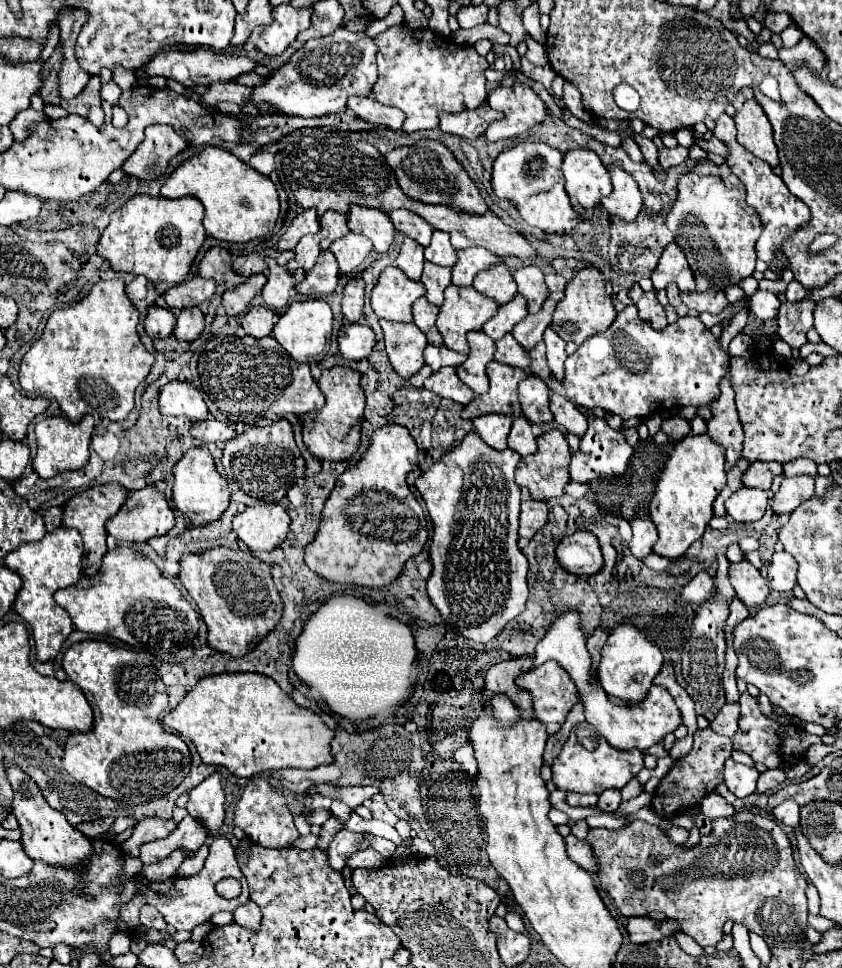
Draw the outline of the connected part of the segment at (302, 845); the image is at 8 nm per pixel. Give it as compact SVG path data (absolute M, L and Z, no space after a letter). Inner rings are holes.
M307 834L307 836L299 836L299 840L295 844L289 844L287 848L293 848L293 850L309 850L309 848L315 846L315 842L317 842L317 836Z

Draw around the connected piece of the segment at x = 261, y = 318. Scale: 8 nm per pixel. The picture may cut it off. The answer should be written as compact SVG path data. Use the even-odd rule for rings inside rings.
M253 306L241 320L241 326L245 330L245 334L253 336L253 338L265 338L271 334L273 326L275 326L277 314L267 308L267 306Z

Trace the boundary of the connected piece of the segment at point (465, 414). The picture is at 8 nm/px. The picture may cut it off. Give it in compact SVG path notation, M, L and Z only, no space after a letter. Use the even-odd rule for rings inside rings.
M489 362L487 364L487 376L491 382L491 388L485 396L477 396L471 404L467 404L461 412L461 418L477 418L483 414L507 414L513 416L521 412L519 404L519 394L517 394L517 384L527 378L525 370L499 364L499 362Z

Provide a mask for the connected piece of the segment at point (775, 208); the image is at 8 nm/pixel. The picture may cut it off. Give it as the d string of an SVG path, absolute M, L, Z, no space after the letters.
M727 114L719 116L719 118L717 118L717 126L713 128L713 136L719 140L723 140L723 142L727 142L727 148L729 148L729 152L731 152L731 154L727 156L727 162L729 162L733 174L737 174L739 180L741 180L741 182L745 184L745 188L747 188L747 204L753 206L753 208L759 212L761 222L763 222L763 232L761 232L761 238L757 240L757 256L759 256L759 260L771 264L773 272L779 274L779 268L775 266L775 262L777 262L777 258L775 258L775 248L781 248L783 240L785 240L787 236L795 234L795 230L797 230L803 222L807 222L807 218L809 218L811 214L809 214L807 206L805 206L803 202L799 202L799 198L795 198L795 196L787 190L787 186L785 186L785 182L781 180L781 176L775 176L775 174L773 174L773 170L771 170L771 166L767 166L767 162L759 162L759 158L755 158L753 154L747 154L747 152L735 142L735 134L737 134L737 130L735 130L733 118L729 118Z

